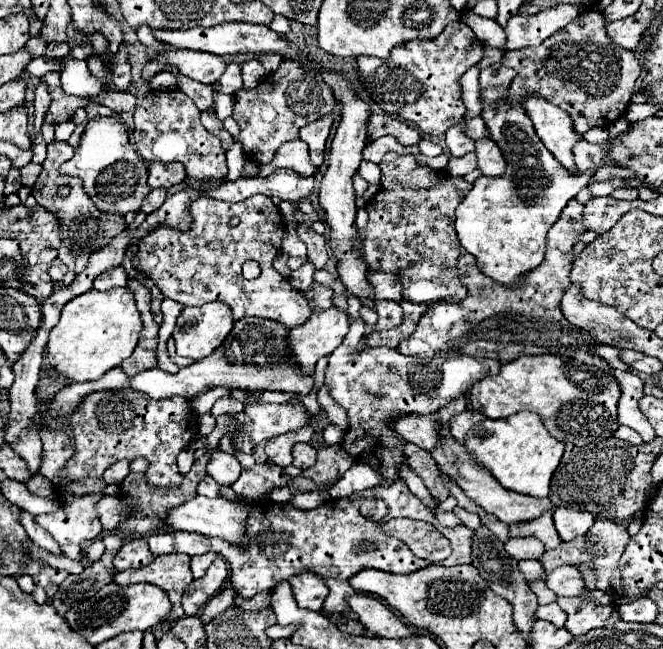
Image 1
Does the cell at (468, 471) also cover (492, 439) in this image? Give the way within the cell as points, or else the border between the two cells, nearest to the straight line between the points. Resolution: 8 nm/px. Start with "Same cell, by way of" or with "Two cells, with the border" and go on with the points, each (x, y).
Two cells, with the border (464, 444), (474, 456), (475, 462), (480, 463), (482, 467), (485, 467), (485, 470), (490, 471), (493, 478), (496, 478), (497, 482), (506, 488)

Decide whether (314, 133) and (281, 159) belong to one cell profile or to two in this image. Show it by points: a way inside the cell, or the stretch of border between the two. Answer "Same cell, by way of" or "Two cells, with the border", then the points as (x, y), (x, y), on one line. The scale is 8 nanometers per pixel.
Two cells, with the border (299, 138), (308, 144), (310, 159), (312, 160), (312, 163), (318, 168)

